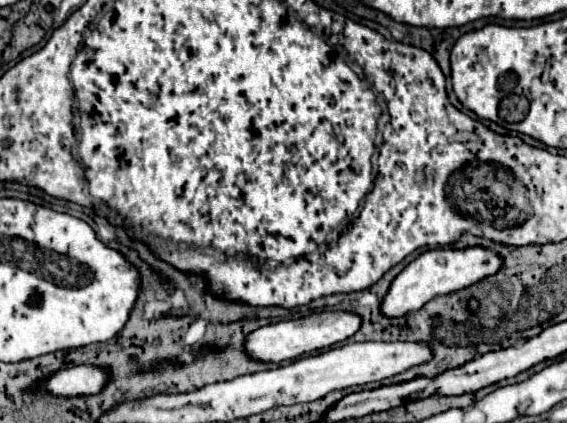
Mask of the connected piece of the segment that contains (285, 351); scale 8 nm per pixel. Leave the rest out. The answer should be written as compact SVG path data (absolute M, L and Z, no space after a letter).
M321 311L321 313L311 313L301 319L291 319L291 321L279 321L271 323L265 327L255 329L245 337L245 353L249 353L249 359L261 361L261 363L281 363L289 359L297 359L301 355L307 355L311 351L327 349L339 341L345 341L351 337L361 325L361 319L353 313L345 311Z

